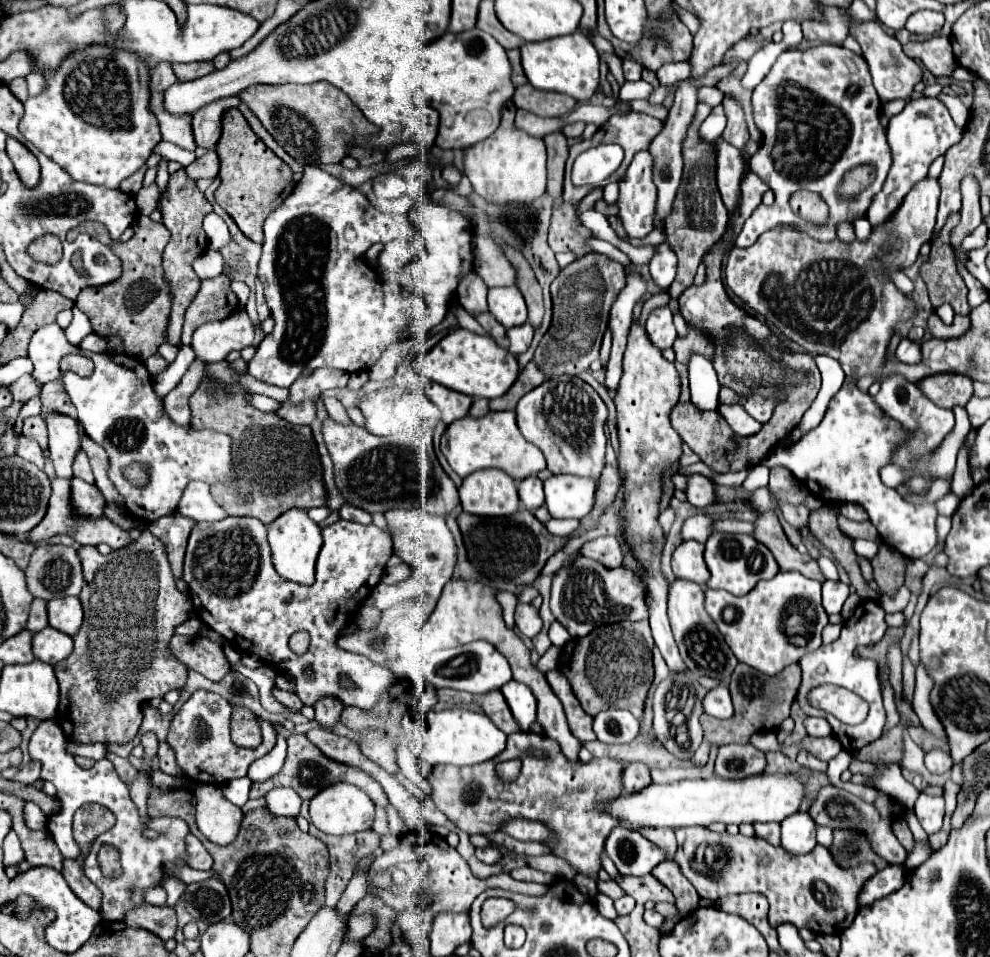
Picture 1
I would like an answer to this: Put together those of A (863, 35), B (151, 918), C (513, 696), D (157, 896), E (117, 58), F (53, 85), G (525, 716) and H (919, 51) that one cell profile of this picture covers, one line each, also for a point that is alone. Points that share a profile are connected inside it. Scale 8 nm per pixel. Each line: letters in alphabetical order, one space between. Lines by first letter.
A
B
C G
D
E F
H

